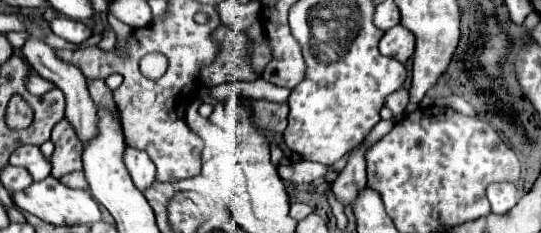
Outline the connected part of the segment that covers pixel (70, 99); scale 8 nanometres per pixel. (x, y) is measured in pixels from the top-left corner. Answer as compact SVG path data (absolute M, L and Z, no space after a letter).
M29 17L25 31L27 31L27 39L25 39L23 47L21 47L23 59L29 63L29 67L31 67L37 75L41 75L43 79L51 81L53 85L57 85L57 87L65 93L65 99L67 99L67 113L65 113L65 117L67 117L67 119L71 121L71 125L75 127L77 137L85 143L87 137L93 137L95 125L97 125L97 115L95 115L97 111L95 111L95 103L91 101L91 95L87 93L87 79L85 79L85 75L83 75L81 69L75 67L73 63L61 61L61 59L55 55L55 49L45 43L45 39L47 39L47 35L49 35L51 31L49 31L49 25L47 25L43 19L33 19L33 17Z

